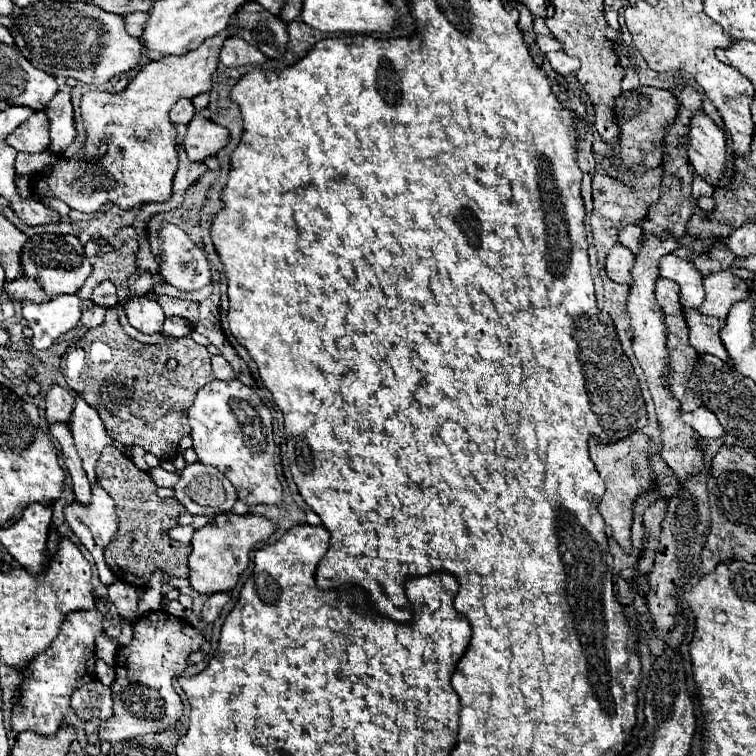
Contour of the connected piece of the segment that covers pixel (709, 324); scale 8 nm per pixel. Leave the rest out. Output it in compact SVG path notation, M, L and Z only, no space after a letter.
M684 308L684 316L690 330L690 344L698 350L698 354L714 354L722 360L730 360L720 340L720 320L702 316L698 310L692 308Z

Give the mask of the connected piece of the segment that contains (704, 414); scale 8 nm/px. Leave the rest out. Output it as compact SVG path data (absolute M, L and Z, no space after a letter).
M698 408L690 414L682 414L682 420L692 426L704 440L716 440L720 436L724 436L724 428L720 426L718 418L714 416L714 412L710 412L708 408Z

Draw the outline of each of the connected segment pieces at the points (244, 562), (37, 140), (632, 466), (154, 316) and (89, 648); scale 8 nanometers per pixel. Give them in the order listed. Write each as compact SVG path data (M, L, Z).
M224 514L218 516L216 522L196 530L192 536L192 554L188 558L190 588L194 588L200 594L230 592L236 586L238 576L246 570L250 562L250 550L256 548L262 540L270 538L274 530L276 530L274 522L256 514L244 514L244 516Z
M34 112L12 136L8 136L8 144L12 144L16 150L22 152L42 152L48 148L48 118L46 114Z
M634 432L616 442L600 442L596 436L588 442L590 458L606 484L604 498L598 502L598 512L604 518L606 526L612 530L612 538L630 552L630 524L632 524L632 504L638 494L654 488L654 478L648 468L648 452L650 452L650 438L644 432Z
M144 296L144 298L128 298L124 302L124 310L126 310L126 316L130 320L130 324L142 332L142 334L156 334L160 332L162 324L164 324L164 312L162 312L162 306Z
M98 608L92 610L76 610L70 612L64 622L60 634L54 638L50 648L30 664L26 664L20 672L22 686L18 692L18 698L12 698L12 734L18 736L20 732L32 730L40 736L54 736L60 726L66 710L70 708L70 696L74 690L78 690L82 684L92 682L94 676L94 640L102 634L102 614Z

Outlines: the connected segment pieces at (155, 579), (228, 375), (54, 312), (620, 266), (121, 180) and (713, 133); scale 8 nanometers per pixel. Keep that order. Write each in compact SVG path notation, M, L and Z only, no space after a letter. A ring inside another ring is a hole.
M156 570L148 582L148 588L144 592L144 596L138 602L138 614L146 614L152 610L160 608L160 600L162 600L162 584L164 584L164 574L160 570Z
M212 356L212 370L218 380L232 380L234 378L234 372L232 372L230 364L224 360L224 356Z
M54 296L44 304L22 302L22 316L28 326L34 330L32 346L36 350L50 348L52 342L78 326L78 320L84 312L92 310L94 300L82 300L80 296Z
M616 242L606 260L604 260L604 270L606 270L606 276L614 282L624 282L624 284L630 284L630 270L632 270L632 260L634 260L634 254L624 248L624 244Z
M220 32L220 36L212 36L212 40L204 40L204 44L184 56L164 56L158 62L146 64L122 92L106 92L106 90L90 90L82 96L82 124L84 124L84 146L70 158L58 154L56 162L48 168L48 172L34 174L30 184L32 194L40 194L42 198L58 198L66 202L72 210L78 212L98 212L106 204L116 204L122 210L138 208L144 202L164 202L172 196L172 178L178 168L176 154L176 130L168 122L168 112L180 98L194 98L212 88L212 74L218 68L218 54L224 40L232 32ZM102 142L108 142L108 156L100 156L98 148ZM108 158L108 168L102 168L102 160Z
M696 112L690 118L686 152L698 176L718 184L726 166L726 136L708 114Z

